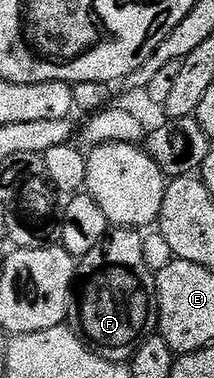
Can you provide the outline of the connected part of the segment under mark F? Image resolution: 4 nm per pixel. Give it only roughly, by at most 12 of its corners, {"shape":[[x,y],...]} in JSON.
{"shape":[[137,230],[79,258],[75,317],[107,361],[157,332]]}

